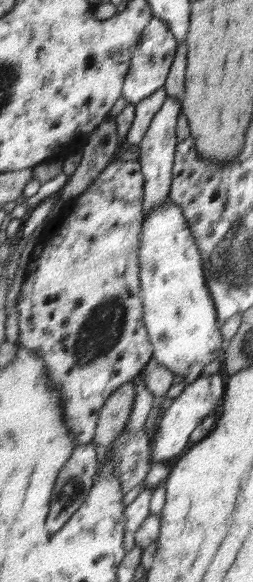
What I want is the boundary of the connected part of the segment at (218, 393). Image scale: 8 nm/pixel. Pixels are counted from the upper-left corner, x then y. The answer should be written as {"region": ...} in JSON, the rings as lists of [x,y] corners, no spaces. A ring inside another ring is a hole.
{"region":[[[220,372],[199,377],[198,380],[193,380],[193,383],[186,384],[182,393],[176,398],[173,398],[171,407],[165,411],[165,415],[161,419],[159,430],[153,440],[153,446],[150,447],[151,465],[167,463],[175,455],[181,455],[181,451],[185,449],[185,445],[187,445],[187,441],[190,439],[189,435],[193,435],[195,429],[221,403],[223,389],[225,389],[223,379],[221,379],[223,374],[223,372]],[[151,457],[153,457],[153,462]]]}

